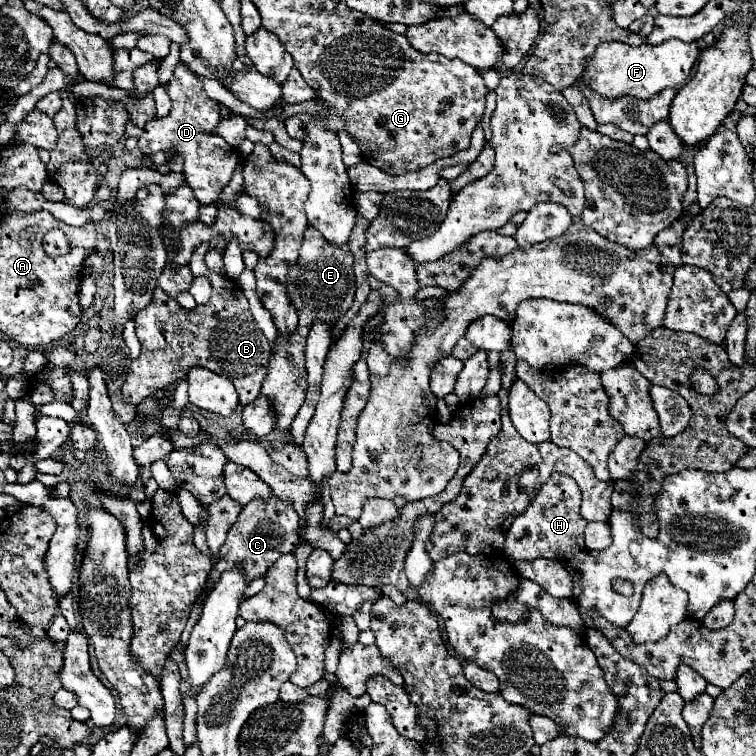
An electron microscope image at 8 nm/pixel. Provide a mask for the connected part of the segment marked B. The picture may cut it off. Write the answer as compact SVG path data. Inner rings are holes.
M210 243L200 245L194 251L190 269L192 273L210 275L210 279L226 279L226 291L222 289L222 293L214 293L206 305L198 305L193 311L182 308L162 289L156 289L152 305L148 305L148 309L142 309L134 319L142 353L138 359L132 361L132 373L128 373L126 383L122 387L124 399L132 405L142 403L146 397L154 397L158 391L164 391L166 397L170 397L176 389L176 383L184 379L192 367L204 367L218 375L228 377L238 391L240 405L250 405L260 395L260 385L264 381L264 373L270 361L268 339L264 337L262 329L256 325L248 309L248 299L244 297L238 283L234 279L220 277L206 267L204 255L208 247ZM224 325L226 325L226 345L214 345Z

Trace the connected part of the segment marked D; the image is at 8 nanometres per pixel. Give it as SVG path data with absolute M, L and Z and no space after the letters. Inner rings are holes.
M184 63L174 69L174 77L166 91L170 99L174 99L172 111L168 117L152 121L152 143L144 135L140 139L140 149L142 153L166 151L172 155L182 155L186 159L186 183L194 189L194 195L202 205L212 205L220 199L222 189L230 183L236 167L242 163L242 157L238 149L230 147L222 137L210 135L210 131L220 121L220 105L208 99L202 83Z

